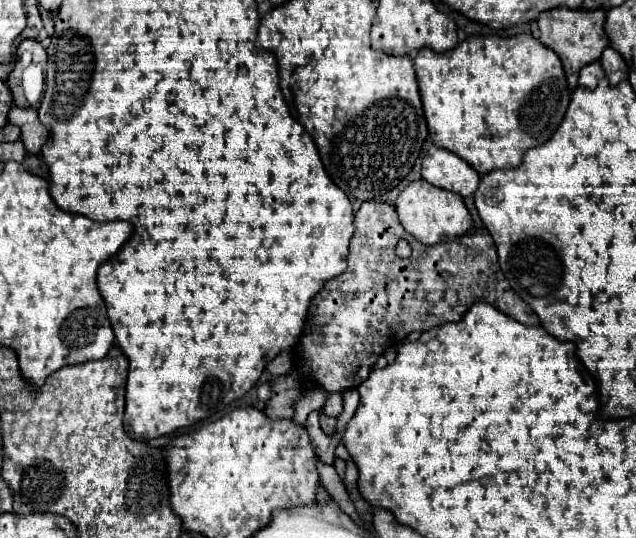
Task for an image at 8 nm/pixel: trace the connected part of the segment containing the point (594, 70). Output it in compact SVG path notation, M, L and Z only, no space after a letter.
M591 63L591 65L585 65L579 73L579 85L581 87L587 87L587 89L595 89L597 87L597 81L605 77L605 71L601 69L599 63Z

